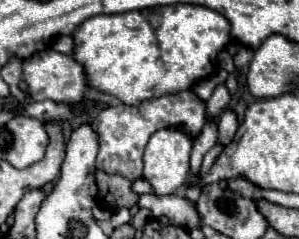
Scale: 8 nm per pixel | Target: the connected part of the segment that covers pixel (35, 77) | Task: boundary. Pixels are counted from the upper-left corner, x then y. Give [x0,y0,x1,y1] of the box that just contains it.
[23,50,87,102]

